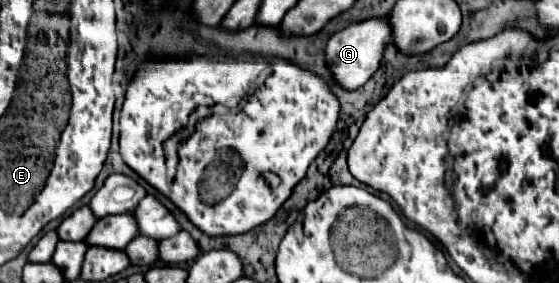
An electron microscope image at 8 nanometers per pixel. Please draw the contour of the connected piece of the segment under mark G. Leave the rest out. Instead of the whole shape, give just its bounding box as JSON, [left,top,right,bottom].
[324,19,392,91]

